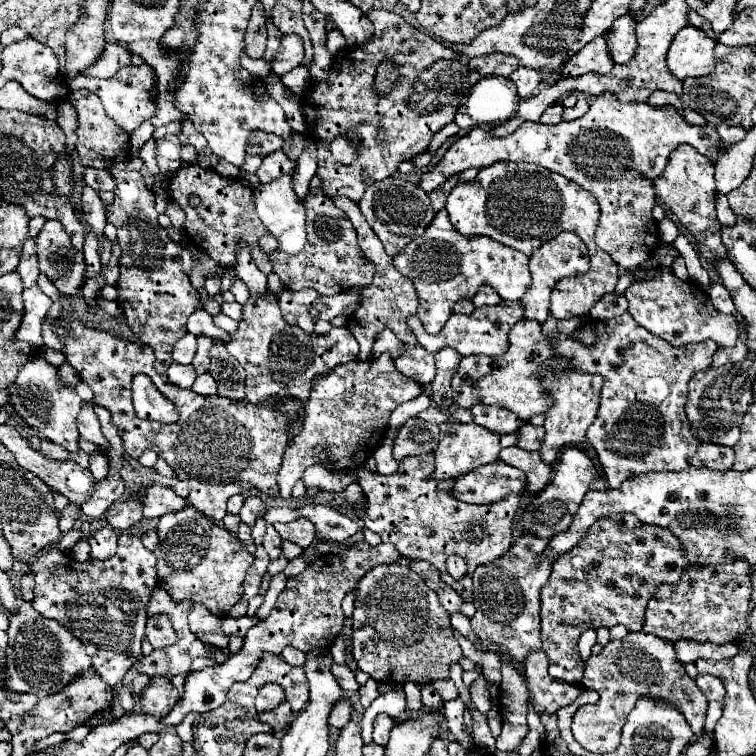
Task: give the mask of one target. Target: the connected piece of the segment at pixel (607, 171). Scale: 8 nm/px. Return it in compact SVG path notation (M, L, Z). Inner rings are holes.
M605 93L599 95L595 99L591 99L589 103L589 111L569 123L557 123L557 125L543 125L543 123L533 123L533 121L525 121L515 133L507 135L507 137L495 137L491 133L487 133L481 127L475 127L471 133L463 135L461 139L457 139L447 153L443 155L443 159L435 165L433 171L425 173L419 187L425 193L431 193L433 189L437 189L441 183L445 183L451 175L457 175L469 167L489 167L497 161L527 161L527 163L535 163L539 167L545 167L553 173L559 173L571 181L575 181L577 185L585 185L585 189L589 193L595 195L597 203L601 205L601 217L599 217L599 225L595 231L595 243L599 249L607 251L613 261L623 267L625 271L631 271L635 281L647 281L653 279L653 275L659 271L659 267L653 267L649 271L643 271L647 259L653 255L653 251L659 247L659 235L657 235L657 223L651 217L651 209L655 207L655 191L653 191L653 183L657 178L665 163L667 157L673 149L677 149L681 143L689 143L695 149L699 149L705 157L709 157L713 163L719 161L719 157L725 153L727 145L723 145L723 151L717 149L715 143L721 143L715 125L707 123L703 127L699 125L691 125L687 123L673 107L651 107L647 103L619 103L615 95Z

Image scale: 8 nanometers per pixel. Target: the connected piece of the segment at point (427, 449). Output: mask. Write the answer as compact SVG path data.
M413 417L397 433L393 443L393 457L395 461L401 461L403 457L433 453L437 445L439 445L439 425Z

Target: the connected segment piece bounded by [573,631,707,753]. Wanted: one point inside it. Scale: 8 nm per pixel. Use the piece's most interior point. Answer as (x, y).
(640, 664)

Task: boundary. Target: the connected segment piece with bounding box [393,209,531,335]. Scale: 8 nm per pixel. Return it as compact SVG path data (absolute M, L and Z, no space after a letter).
M441 209L435 219L429 223L429 227L423 231L421 237L413 239L399 255L393 257L393 267L405 275L407 279L413 281L417 295L419 295L419 311L417 317L423 323L427 333L439 333L443 329L443 325L447 323L447 319L453 313L453 305L459 299L473 299L475 293L479 291L481 285L489 285L493 287L503 301L519 301L523 297L523 293L527 291L527 287L531 285L531 273L529 273L529 257L523 255L521 251L515 251L511 247L505 247L489 237L463 237L455 231L455 227L449 221L449 215L445 209Z

